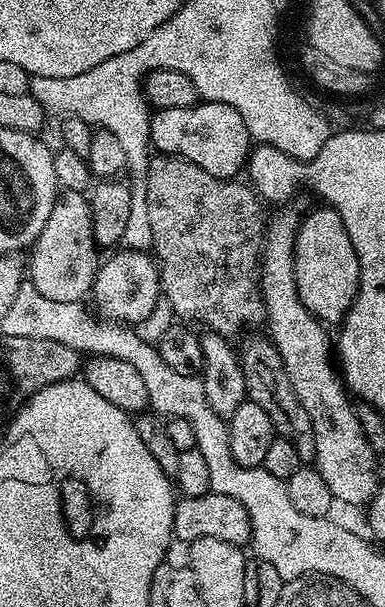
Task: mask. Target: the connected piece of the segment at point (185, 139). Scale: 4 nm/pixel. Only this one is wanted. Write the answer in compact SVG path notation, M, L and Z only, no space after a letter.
M209 101L199 102L195 107L156 111L150 119L150 143L164 155L179 155L225 179L236 177L246 167L253 146L239 112L226 103Z

